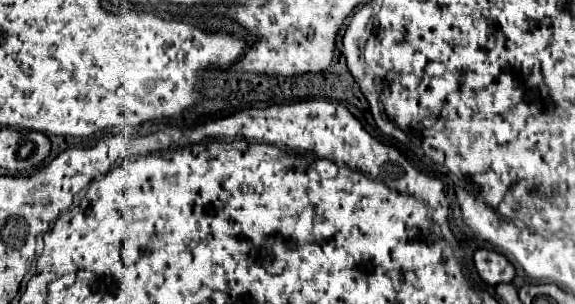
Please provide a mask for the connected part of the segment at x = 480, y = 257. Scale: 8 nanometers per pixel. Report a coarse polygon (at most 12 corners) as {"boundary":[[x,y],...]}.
{"boundary":[[479,249],[475,269],[491,287],[511,283],[513,265],[497,251]]}

